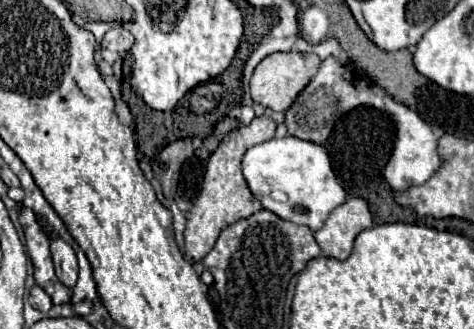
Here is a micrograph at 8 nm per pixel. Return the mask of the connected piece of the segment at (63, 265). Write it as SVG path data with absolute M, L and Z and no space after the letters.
M37 216L37 222L41 222L41 226L45 226L45 234L49 234L49 242L51 242L51 254L53 254L53 264L55 264L55 274L57 278L73 288L77 282L77 256L75 250L63 240L57 238L57 232L45 222L45 218Z

